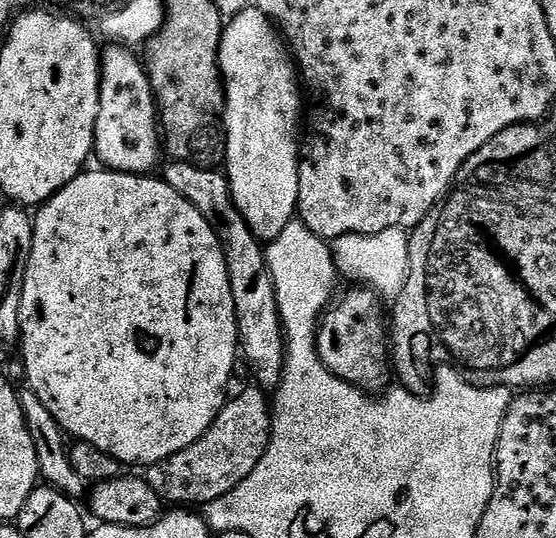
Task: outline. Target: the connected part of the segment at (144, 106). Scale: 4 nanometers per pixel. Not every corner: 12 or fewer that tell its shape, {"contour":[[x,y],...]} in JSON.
{"contour":[[112,43],[99,62],[94,155],[112,172],[160,167],[144,61]]}

